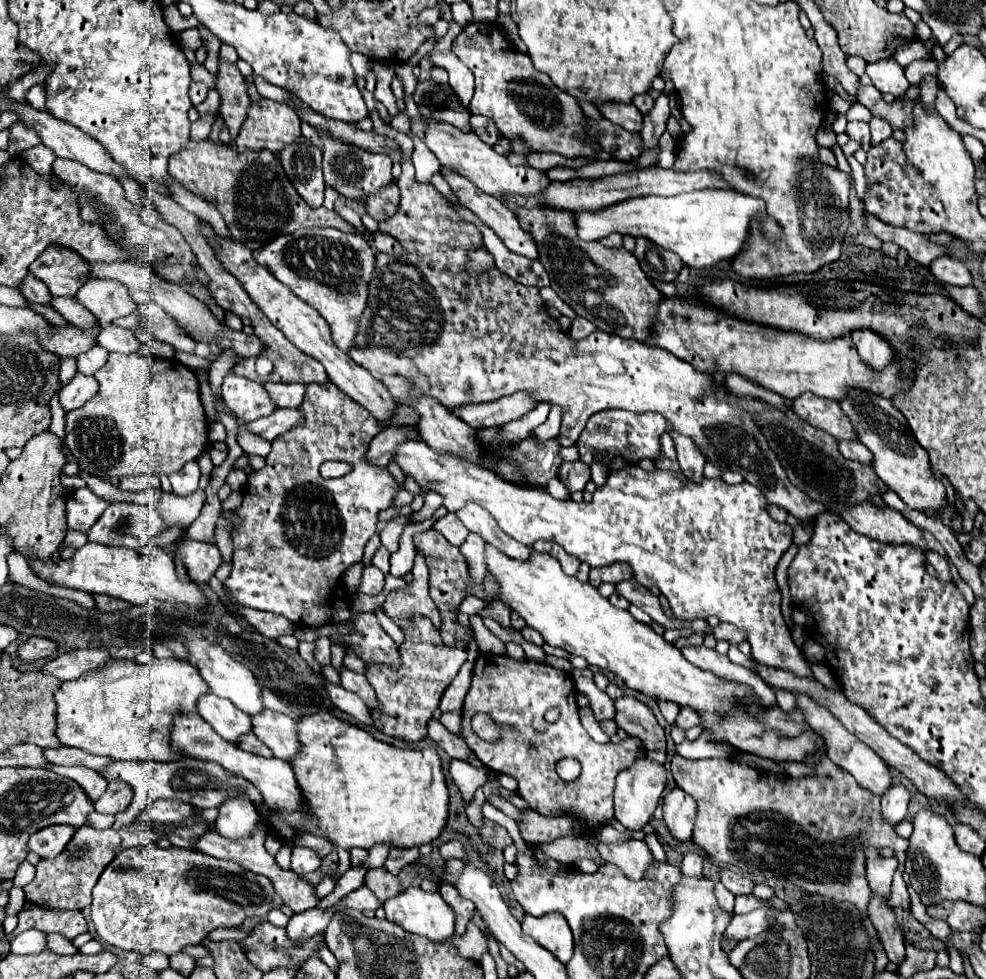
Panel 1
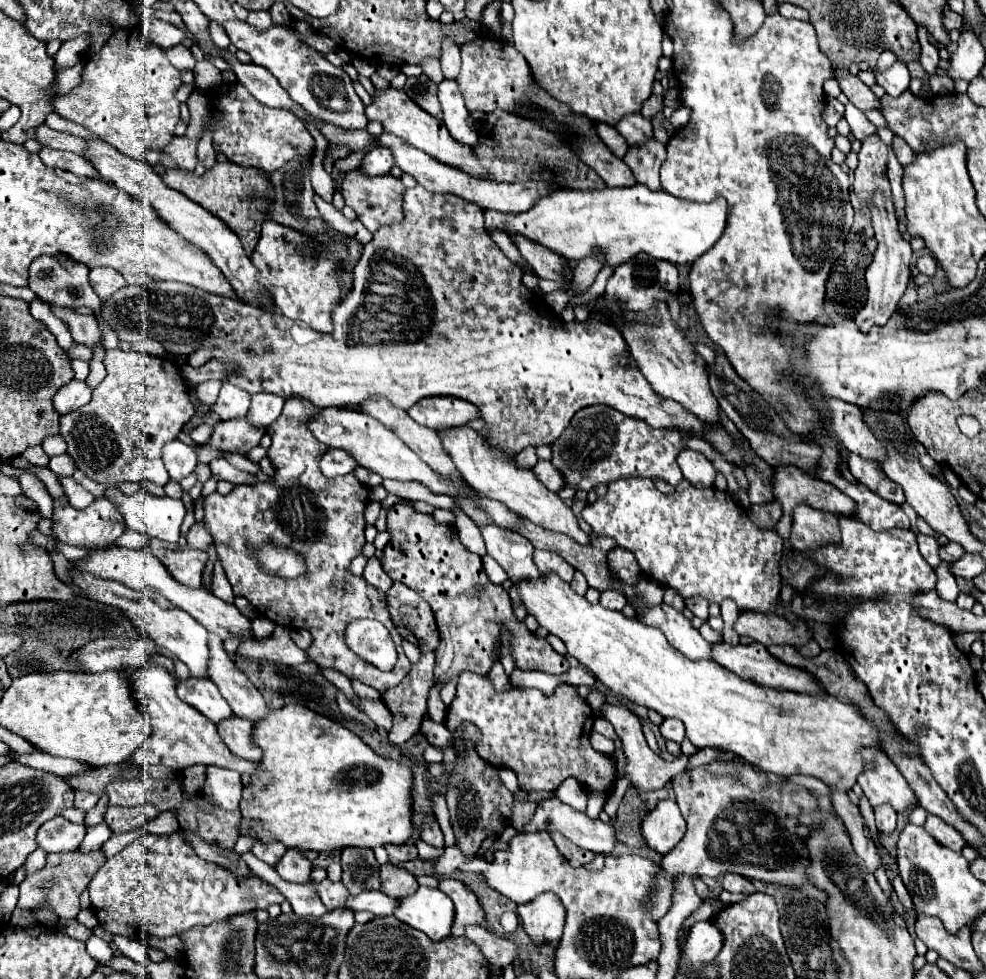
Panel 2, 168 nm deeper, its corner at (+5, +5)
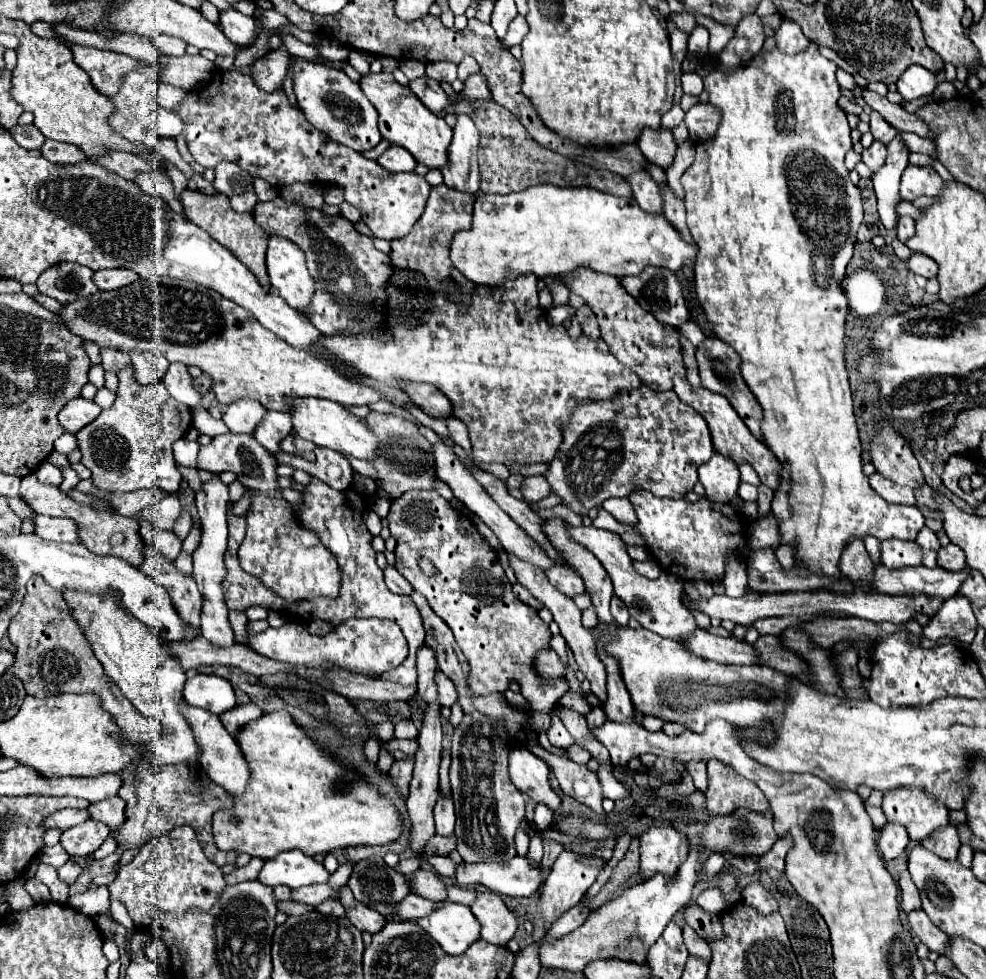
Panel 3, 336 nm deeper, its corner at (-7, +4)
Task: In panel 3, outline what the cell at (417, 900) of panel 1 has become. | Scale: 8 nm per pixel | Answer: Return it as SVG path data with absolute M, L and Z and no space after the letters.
M444 902L444 908L418 920L418 924L442 946L450 956L460 956L478 936L478 920L468 906Z

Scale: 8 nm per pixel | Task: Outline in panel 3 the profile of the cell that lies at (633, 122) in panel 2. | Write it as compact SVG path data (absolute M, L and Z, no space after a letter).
M646 128L638 140L638 146L650 164L660 168L670 168L676 154L676 142L670 130L650 130Z

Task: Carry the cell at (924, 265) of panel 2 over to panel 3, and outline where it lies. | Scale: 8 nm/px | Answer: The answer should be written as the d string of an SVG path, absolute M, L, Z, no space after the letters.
M912 254L912 256L908 258L908 262L906 262L906 268L908 268L910 272L914 272L914 274L924 276L924 278L934 278L936 272L938 272L936 262L930 260L930 258L924 256L924 254Z

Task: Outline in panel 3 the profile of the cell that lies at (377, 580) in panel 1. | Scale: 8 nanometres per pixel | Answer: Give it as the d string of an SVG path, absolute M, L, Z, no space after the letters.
M388 566L384 570L384 578L386 578L386 586L390 592L394 592L394 594L410 594L412 592L412 586L408 584L408 580L402 578L402 574L398 574L396 568L392 568L392 566Z

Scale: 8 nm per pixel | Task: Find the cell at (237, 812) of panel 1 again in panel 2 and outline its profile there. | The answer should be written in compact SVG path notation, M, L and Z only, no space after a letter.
M208 767L202 797L218 809L236 811L242 799L240 773L222 767Z

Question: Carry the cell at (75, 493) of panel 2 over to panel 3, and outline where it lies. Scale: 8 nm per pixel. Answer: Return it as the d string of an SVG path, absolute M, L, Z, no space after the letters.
M44 462L44 464L36 470L36 476L38 476L38 480L44 482L44 484L54 484L57 486L59 486L63 480L60 470L58 470L54 464L50 464L50 462Z

